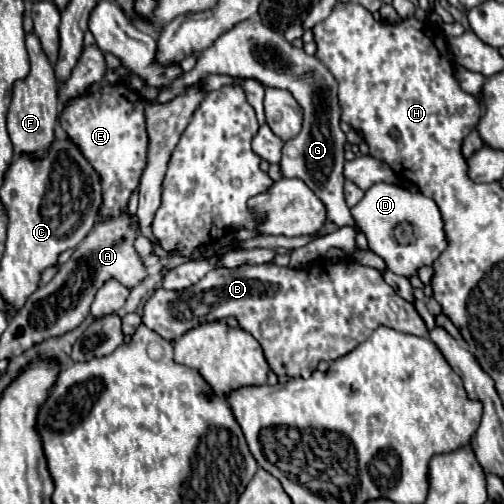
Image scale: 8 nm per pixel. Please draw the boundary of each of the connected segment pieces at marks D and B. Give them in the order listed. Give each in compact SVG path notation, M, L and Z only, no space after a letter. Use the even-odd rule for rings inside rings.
M376 183L366 191L364 199L356 207L352 207L352 217L368 237L368 247L376 255L380 255L386 267L396 275L410 279L418 275L420 267L432 265L434 259L438 259L438 255L446 251L446 231L442 223L442 213L438 211L438 205L430 197L424 197L422 193L410 193L408 189L390 183ZM404 221L416 227L416 241L412 245L400 247L392 231L398 223Z
M342 259L340 263L314 263L304 269L276 267L276 265L240 265L236 269L212 269L204 279L184 291L156 289L146 301L142 311L142 323L156 331L166 341L176 341L186 331L200 323L236 317L238 325L252 333L252 337L262 345L270 369L276 375L304 377L308 379L320 361L336 361L366 341L374 329L380 325L426 337L428 329L424 319L418 315L414 305L396 295L396 291L382 279L382 273L372 267L364 267L354 259Z

